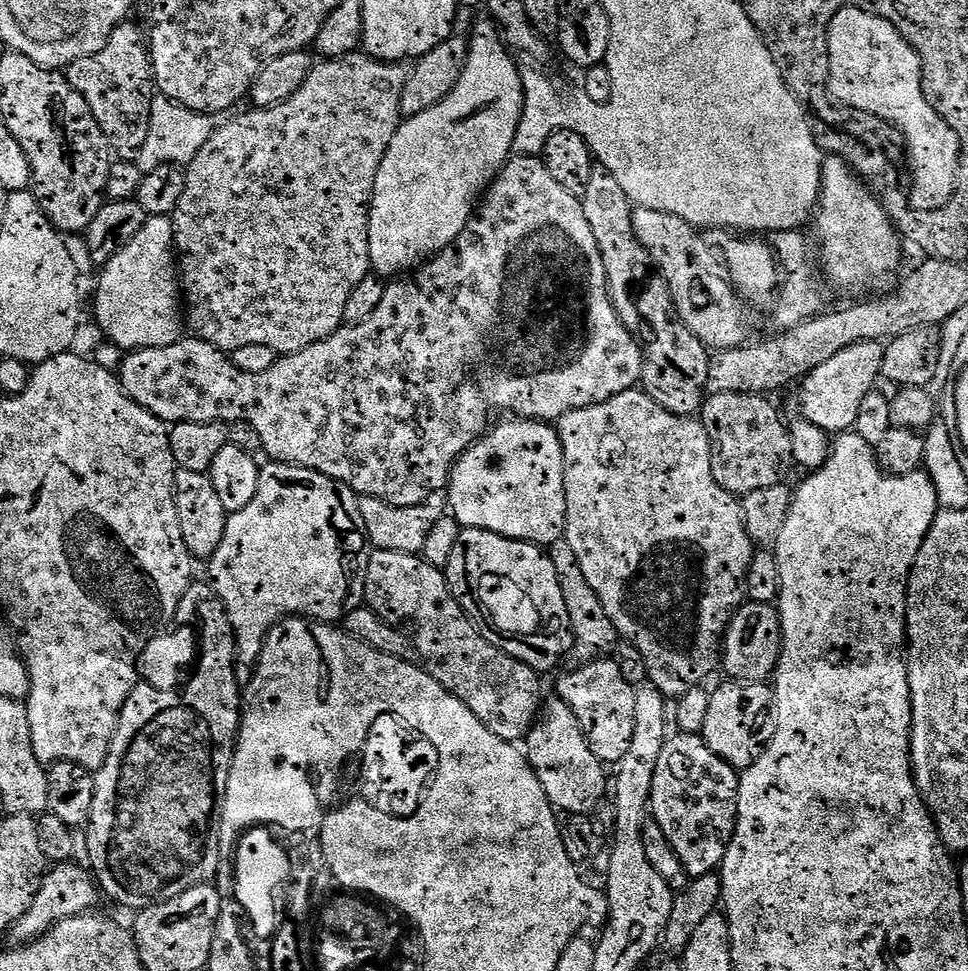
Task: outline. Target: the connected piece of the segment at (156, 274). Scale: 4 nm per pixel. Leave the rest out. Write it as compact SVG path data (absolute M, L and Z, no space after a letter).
M149 216L148 221L134 234L132 241L99 273L100 285L96 288L96 324L112 344L124 348L125 353L139 348L170 346L185 339L186 320L182 315L182 284L178 279L178 257L174 251L176 236L172 233L172 221L166 216Z

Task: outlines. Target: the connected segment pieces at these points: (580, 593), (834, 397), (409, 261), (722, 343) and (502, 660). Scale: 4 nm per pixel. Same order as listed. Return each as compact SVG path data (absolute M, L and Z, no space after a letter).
M561 538L551 545L550 555L554 562L554 570L558 574L558 582L562 586L562 598L566 598L566 614L570 614L570 626L572 627L572 651L571 655L576 660L568 658L563 661L564 672L578 670L582 664L593 664L595 660L602 660L613 655L616 648L618 633L614 622L610 622L610 614L606 614L606 608L594 594L590 582L586 582L586 574L582 574L582 566L578 566L578 557L574 550L570 550L568 541Z
M871 340L858 342L854 346L846 346L846 350L838 350L834 358L822 362L818 370L808 373L802 381L804 389L800 392L799 415L805 416L814 426L829 434L843 434L857 426L856 419L876 384L881 379L882 358L885 345Z
M488 18L478 21L476 29L470 32L468 57L458 86L454 86L438 106L430 106L430 110L409 116L401 123L382 158L368 215L371 271L375 275L396 278L411 273L450 246L468 225L476 205L513 155L515 131L524 100L522 78L519 77L522 68L515 59L517 57L505 44L496 24Z
M636 208L632 214L634 234L640 245L650 254L656 268L672 295L672 306L682 323L713 353L731 348L745 347L748 336L748 320L744 317L745 301L736 294L735 288L723 275L712 269L697 229L674 214L662 210Z
M377 548L368 557L364 604L389 623L409 620L424 671L458 697L498 738L520 742L527 737L541 710L541 677L482 638L452 596L447 575L441 569L430 566L420 554L411 556Z

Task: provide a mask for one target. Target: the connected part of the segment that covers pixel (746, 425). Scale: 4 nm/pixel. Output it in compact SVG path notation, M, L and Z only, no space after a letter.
M711 393L705 399L704 407L700 409L698 416L702 421L706 434L710 438L710 446L712 447L712 469L714 470L714 478L718 482L718 486L722 486L722 490L731 492L733 496L742 498L746 494L750 494L754 490L766 490L766 486L778 486L785 483L789 478L788 471L793 471L794 465L792 462L792 451L790 450L790 434L785 417L780 417L780 412L771 404L771 399L764 396L751 396L750 394L718 394Z

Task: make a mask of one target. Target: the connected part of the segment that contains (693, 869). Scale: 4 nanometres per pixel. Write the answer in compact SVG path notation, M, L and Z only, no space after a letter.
M680 732L665 739L654 770L650 816L666 834L666 842L670 842L689 877L716 872L724 861L736 829L739 789L737 769L714 754L703 735Z

